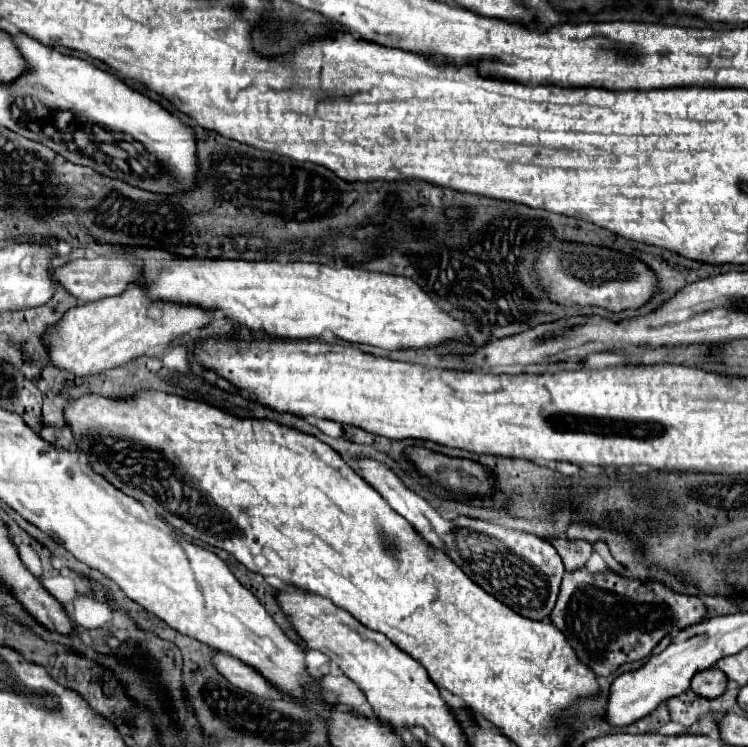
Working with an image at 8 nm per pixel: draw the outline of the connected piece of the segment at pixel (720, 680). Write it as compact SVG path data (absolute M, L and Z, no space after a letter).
M711 667L709 671L699 671L695 677L693 677L693 683L691 683L691 689L699 695L699 697L705 697L705 699L717 699L719 695L725 693L727 689L727 675L717 669L717 667Z

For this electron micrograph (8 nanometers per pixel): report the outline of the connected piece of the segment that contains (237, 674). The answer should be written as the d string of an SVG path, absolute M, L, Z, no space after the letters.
M215 653L211 657L211 663L229 683L233 683L235 687L239 687L243 691L249 691L249 693L255 693L255 695L267 697L267 699L269 697L271 699L281 699L283 697L279 691L269 687L269 683L265 683L265 679L261 679L259 673L255 673L249 665L241 663L239 659L235 659L231 655Z

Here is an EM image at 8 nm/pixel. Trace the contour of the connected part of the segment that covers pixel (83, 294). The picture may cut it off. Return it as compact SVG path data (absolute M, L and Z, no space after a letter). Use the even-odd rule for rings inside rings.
M95 257L95 259L75 259L69 261L54 270L54 275L58 282L65 289L69 289L71 295L75 295L81 303L87 301L97 301L113 295L121 295L129 285L135 285L139 275L137 263L125 259L125 257Z

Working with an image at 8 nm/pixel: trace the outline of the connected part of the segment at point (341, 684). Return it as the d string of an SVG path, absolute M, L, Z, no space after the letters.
M345 675L319 677L319 685L321 685L321 695L329 703L343 703L343 705L351 705L351 707L357 709L357 707L361 707L367 701L367 697L359 689L359 685L353 683Z

